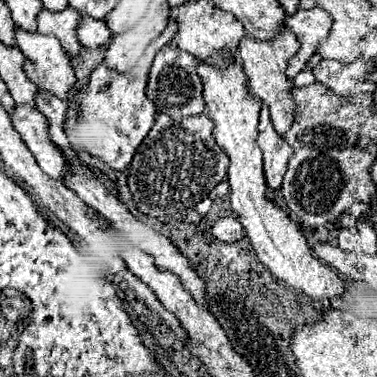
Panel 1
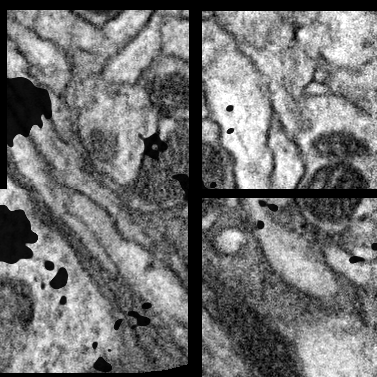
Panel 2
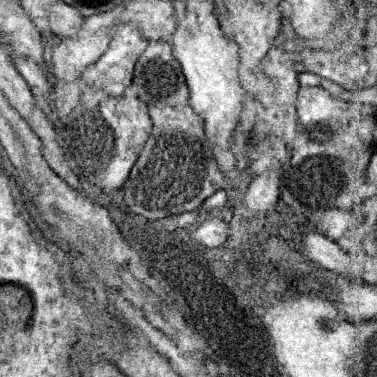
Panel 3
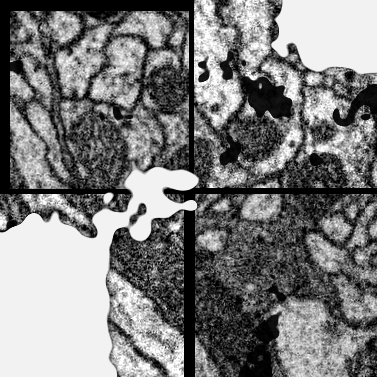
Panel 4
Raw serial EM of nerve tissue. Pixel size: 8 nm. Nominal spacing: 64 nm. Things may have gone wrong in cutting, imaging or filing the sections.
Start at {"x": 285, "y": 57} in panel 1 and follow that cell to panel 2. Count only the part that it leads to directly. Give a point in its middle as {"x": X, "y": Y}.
{"x": 276, "y": 60}

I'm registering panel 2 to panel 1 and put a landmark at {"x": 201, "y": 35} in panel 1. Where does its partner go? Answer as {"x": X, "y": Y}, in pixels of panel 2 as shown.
{"x": 212, "y": 50}

